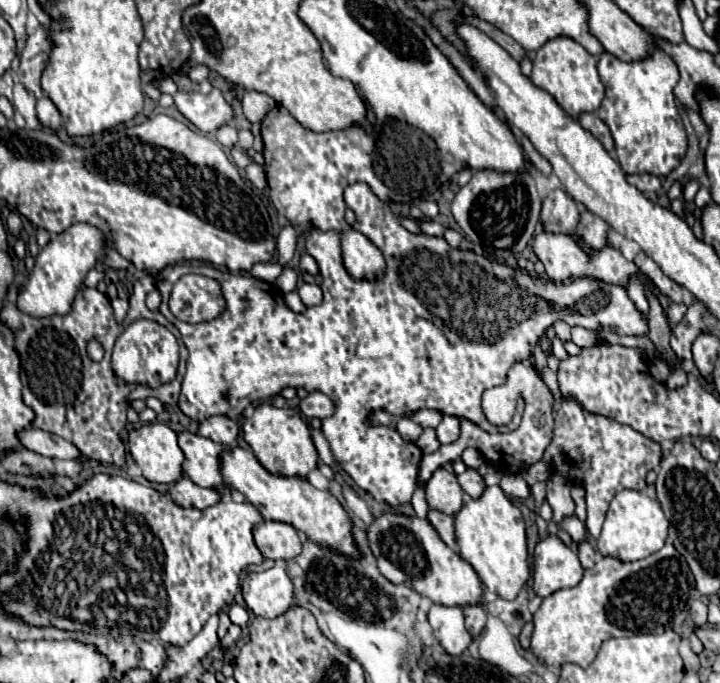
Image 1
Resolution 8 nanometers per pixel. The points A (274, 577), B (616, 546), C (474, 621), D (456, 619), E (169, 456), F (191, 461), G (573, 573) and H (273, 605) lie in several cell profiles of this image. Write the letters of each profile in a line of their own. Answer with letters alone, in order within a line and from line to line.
A H
B
C
D
E
F
G

